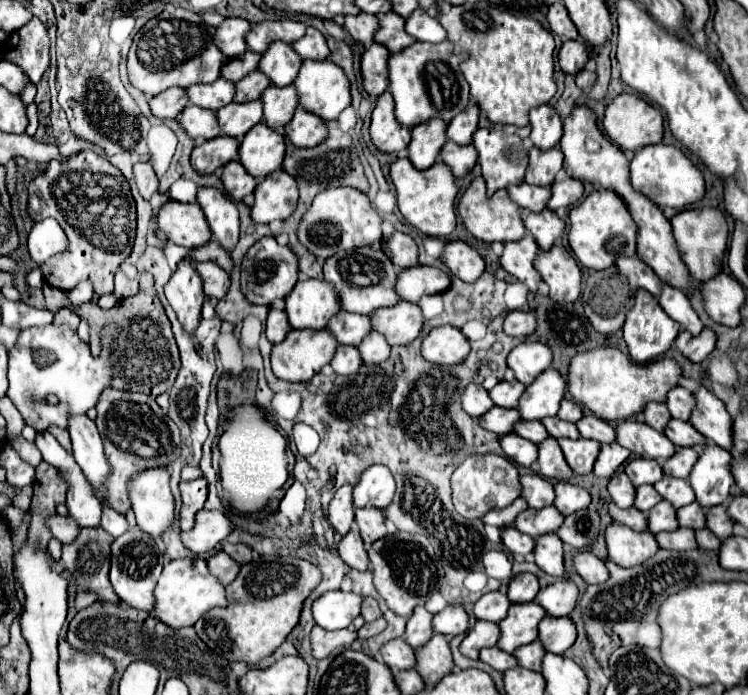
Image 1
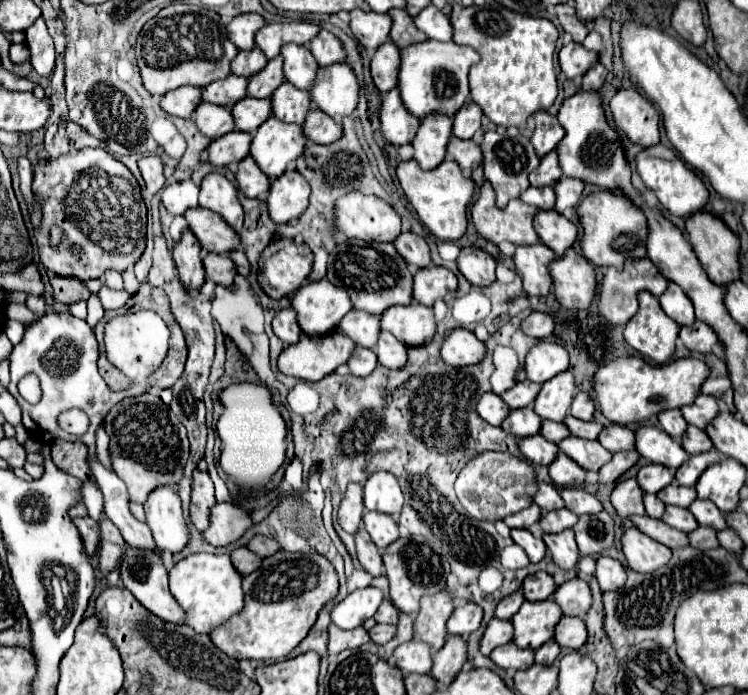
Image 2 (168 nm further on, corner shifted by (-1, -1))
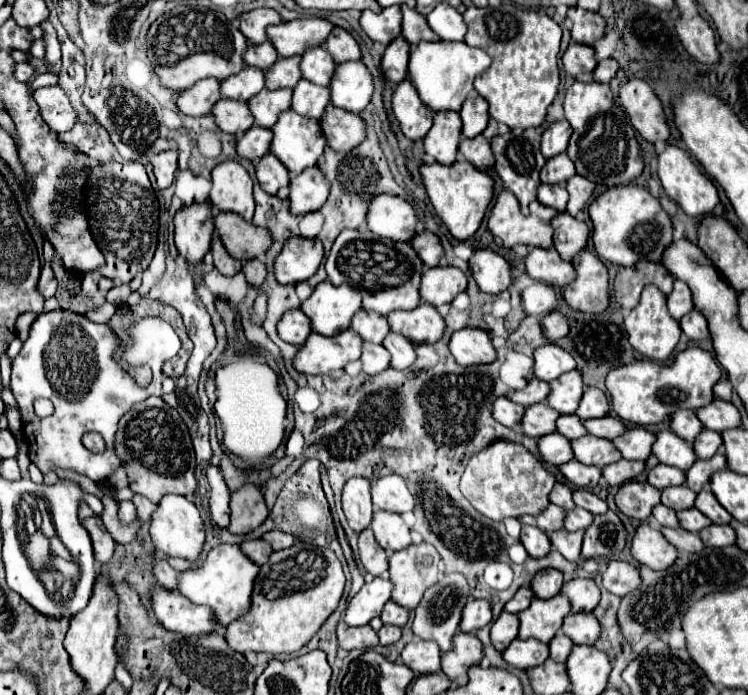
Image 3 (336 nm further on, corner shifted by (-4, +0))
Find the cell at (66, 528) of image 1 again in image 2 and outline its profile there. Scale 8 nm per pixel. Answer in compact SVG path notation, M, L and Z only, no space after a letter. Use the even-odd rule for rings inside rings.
M74 518L74 524L82 536L88 556L94 556L98 550L98 542L100 542L100 522L92 518Z

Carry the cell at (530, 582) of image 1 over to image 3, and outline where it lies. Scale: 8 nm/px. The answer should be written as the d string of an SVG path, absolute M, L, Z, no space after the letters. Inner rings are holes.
M545 569L539 571L531 583L531 589L535 593L535 597L539 599L551 599L553 595L557 595L561 591L563 585L563 575L557 569Z

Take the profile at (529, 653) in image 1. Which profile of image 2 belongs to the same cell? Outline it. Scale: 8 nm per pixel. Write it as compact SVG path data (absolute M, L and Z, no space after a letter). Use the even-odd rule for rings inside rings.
M550 640L550 642L542 644L542 646L536 650L536 664L546 664L546 666L550 666L550 664L556 662L556 658L560 656L560 652L562 652L562 648L556 644L556 640Z

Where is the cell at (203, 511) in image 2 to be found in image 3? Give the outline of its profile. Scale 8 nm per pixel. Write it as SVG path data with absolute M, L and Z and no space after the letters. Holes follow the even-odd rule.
M215 465L207 467L207 481L209 481L209 487L211 487L211 497L209 497L211 519L219 527L227 527L231 493L229 493L229 489L227 489L221 473L219 473L219 467L215 467Z

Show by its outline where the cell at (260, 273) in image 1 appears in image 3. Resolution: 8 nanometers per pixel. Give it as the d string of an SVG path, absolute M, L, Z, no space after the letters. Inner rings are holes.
M287 239L281 253L275 257L275 279L281 285L297 285L307 281L319 269L321 259L323 245L319 239Z

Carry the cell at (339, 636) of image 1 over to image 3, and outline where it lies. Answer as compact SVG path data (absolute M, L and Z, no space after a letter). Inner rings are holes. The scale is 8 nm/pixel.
M339 621L339 625L337 625L337 639L339 639L339 647L343 647L345 651L371 649L371 647L379 645L377 633L371 629L371 625L349 627L343 621Z

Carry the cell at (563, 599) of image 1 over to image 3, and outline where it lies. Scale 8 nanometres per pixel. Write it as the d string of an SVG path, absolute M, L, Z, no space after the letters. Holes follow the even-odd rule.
M573 579L563 583L561 593L571 601L571 611L593 611L599 603L599 587L593 579Z

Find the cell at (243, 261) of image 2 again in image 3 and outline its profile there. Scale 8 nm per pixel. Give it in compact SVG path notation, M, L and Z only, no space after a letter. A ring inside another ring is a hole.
M249 259L243 265L243 273L245 273L245 277L247 277L247 281L251 285L259 287L263 283L263 279L265 279L265 273L267 273L265 271L265 263L261 263L259 259Z

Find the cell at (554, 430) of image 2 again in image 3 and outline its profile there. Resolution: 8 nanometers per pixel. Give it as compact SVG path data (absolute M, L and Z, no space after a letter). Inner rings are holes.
M559 415L557 419L557 433L561 433L567 439L579 439L583 437L587 431L581 423L581 419L577 415Z

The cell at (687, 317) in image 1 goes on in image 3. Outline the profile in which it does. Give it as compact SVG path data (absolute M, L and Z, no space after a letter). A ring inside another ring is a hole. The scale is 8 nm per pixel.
M675 279L675 287L673 287L671 295L667 297L667 307L669 307L671 317L677 319L677 321L679 321L683 315L687 315L687 311L693 309L691 291L689 291L689 287L687 287L683 281Z

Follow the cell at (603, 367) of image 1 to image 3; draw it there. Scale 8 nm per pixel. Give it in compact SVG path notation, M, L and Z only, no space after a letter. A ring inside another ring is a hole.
M687 347L677 353L671 365L661 365L651 359L621 365L607 375L607 391L617 417L633 425L653 425L679 409L699 409L713 399L713 385L721 377L721 367L711 353L699 347Z

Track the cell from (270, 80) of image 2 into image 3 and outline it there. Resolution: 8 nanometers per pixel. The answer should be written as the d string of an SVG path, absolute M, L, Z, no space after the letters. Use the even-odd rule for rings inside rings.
M299 55L283 59L279 57L267 71L265 71L265 89L285 89L295 87L295 83L301 79L299 75Z

